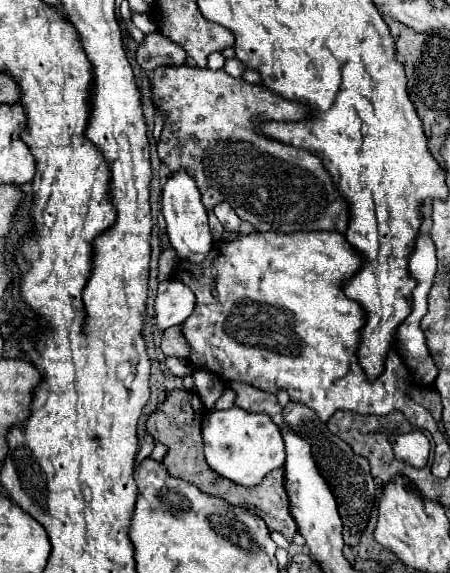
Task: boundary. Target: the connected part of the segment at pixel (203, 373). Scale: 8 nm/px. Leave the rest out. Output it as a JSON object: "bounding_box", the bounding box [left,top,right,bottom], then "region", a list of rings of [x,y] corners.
{"bounding_box":[193,368,225,410],"region":[[[197,368],[193,372],[193,380],[195,380],[195,390],[201,396],[205,408],[213,410],[215,402],[221,398],[221,394],[225,390],[223,380],[217,374],[213,374],[213,372],[205,370],[205,368]]]}

